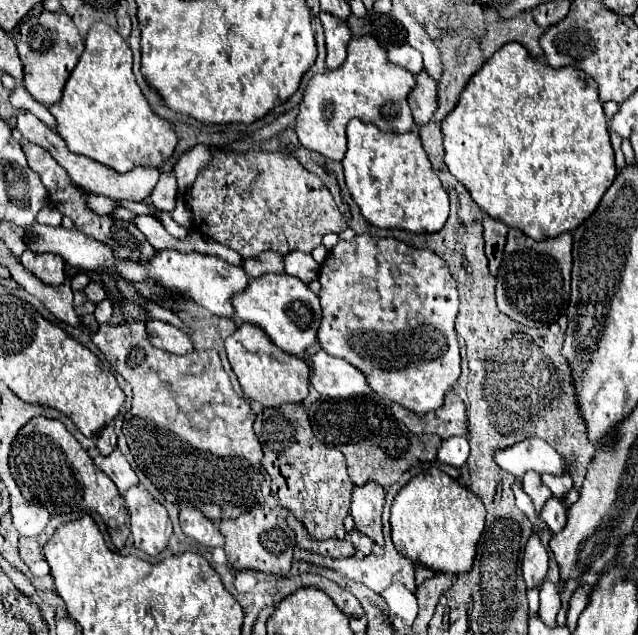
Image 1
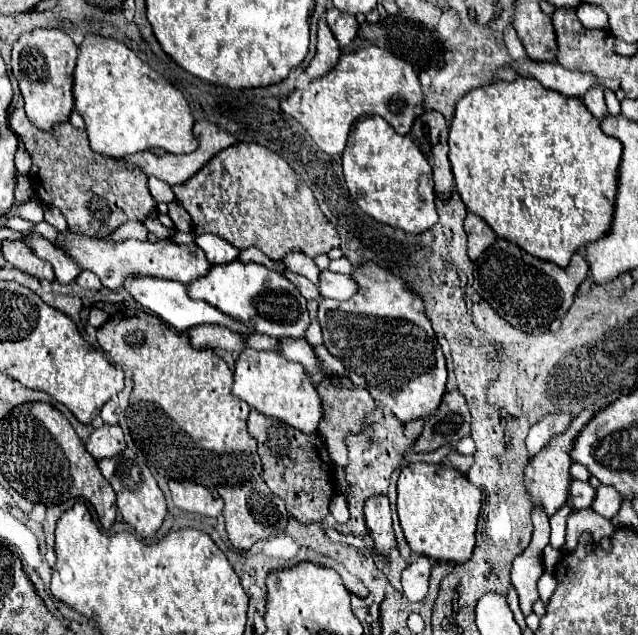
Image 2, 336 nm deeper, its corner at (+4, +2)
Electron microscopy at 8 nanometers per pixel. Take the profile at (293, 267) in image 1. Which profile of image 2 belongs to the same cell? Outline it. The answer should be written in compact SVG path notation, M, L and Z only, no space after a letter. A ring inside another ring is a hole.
M322 270L318 290L320 290L322 298L348 300L356 292L356 282L346 274L336 274L336 272L330 272L330 270Z

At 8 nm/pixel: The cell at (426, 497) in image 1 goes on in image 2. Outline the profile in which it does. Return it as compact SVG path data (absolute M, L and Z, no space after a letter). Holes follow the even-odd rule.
M414 462L402 468L398 478L398 516L412 552L452 564L470 560L480 496L482 492L462 472L450 466Z

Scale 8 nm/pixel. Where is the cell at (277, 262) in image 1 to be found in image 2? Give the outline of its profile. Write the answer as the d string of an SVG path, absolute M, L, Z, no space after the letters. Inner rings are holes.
M284 270L282 272L298 290L300 290L300 294L304 296L304 298L308 298L308 300L312 300L312 298L316 298L316 300L320 300L320 294L318 294L318 288L310 282L310 280L306 280L304 276L298 276L298 274L294 274L294 272L290 272L290 270Z

